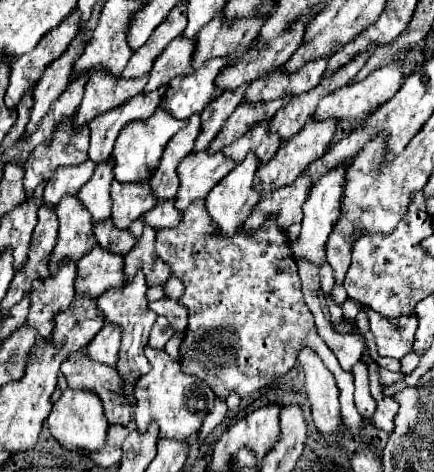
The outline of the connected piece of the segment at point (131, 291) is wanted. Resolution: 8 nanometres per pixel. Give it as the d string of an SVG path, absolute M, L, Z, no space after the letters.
M138 272L130 284L126 284L120 290L108 290L96 300L96 304L98 304L98 308L100 308L102 316L104 316L104 322L118 326L120 332L122 332L122 346L120 346L120 352L118 352L116 372L118 372L118 376L122 380L122 394L126 398L134 396L134 388L136 388L138 378L150 370L150 364L148 364L148 360L144 356L144 348L148 344L150 330L154 326L156 314L152 310L148 310L146 290L148 290L146 278L144 278L142 272Z

